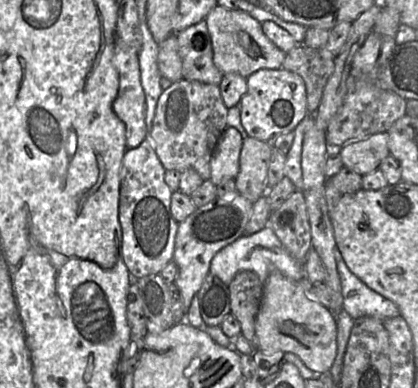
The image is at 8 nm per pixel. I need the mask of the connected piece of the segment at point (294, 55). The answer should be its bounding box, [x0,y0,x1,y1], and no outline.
[282,44,334,113]

